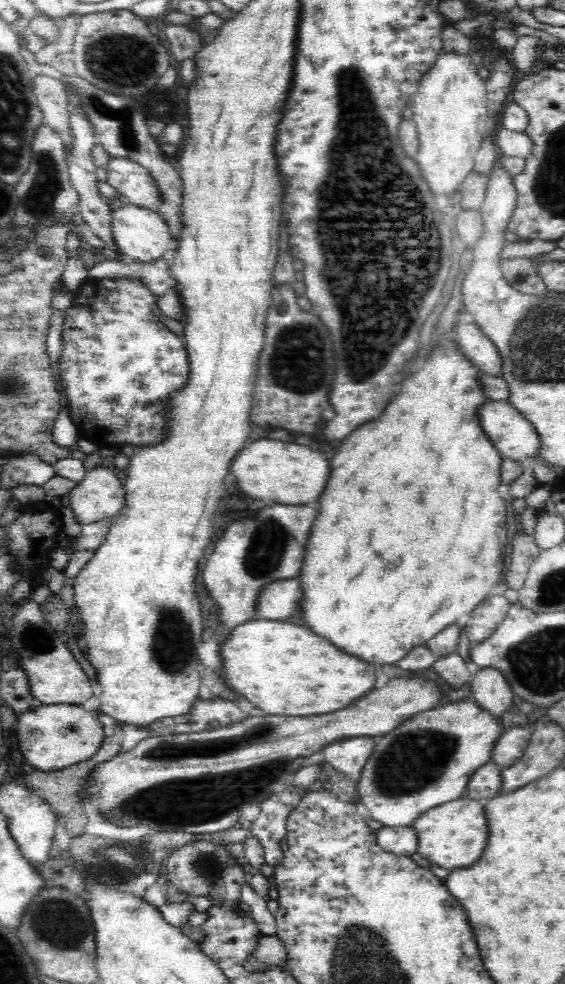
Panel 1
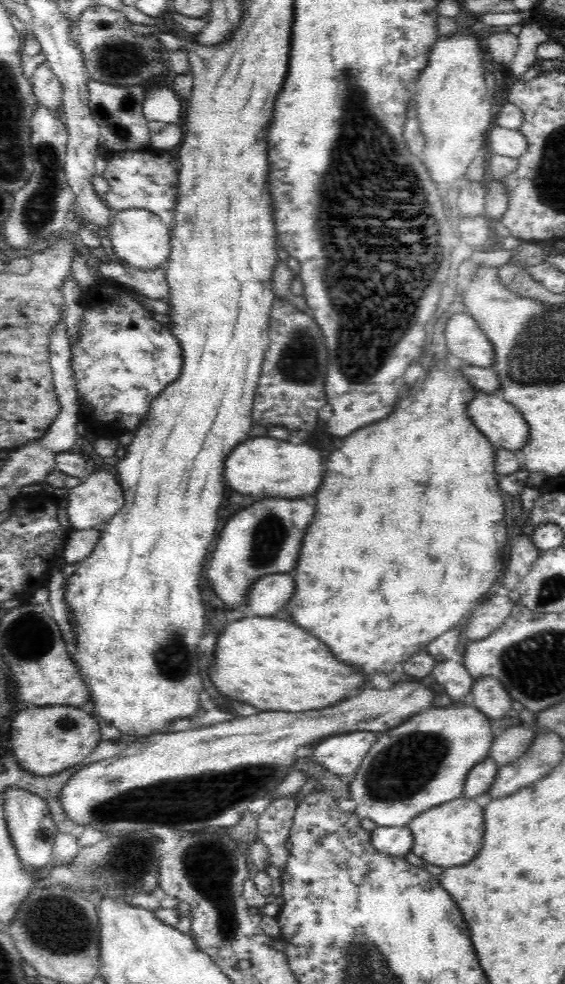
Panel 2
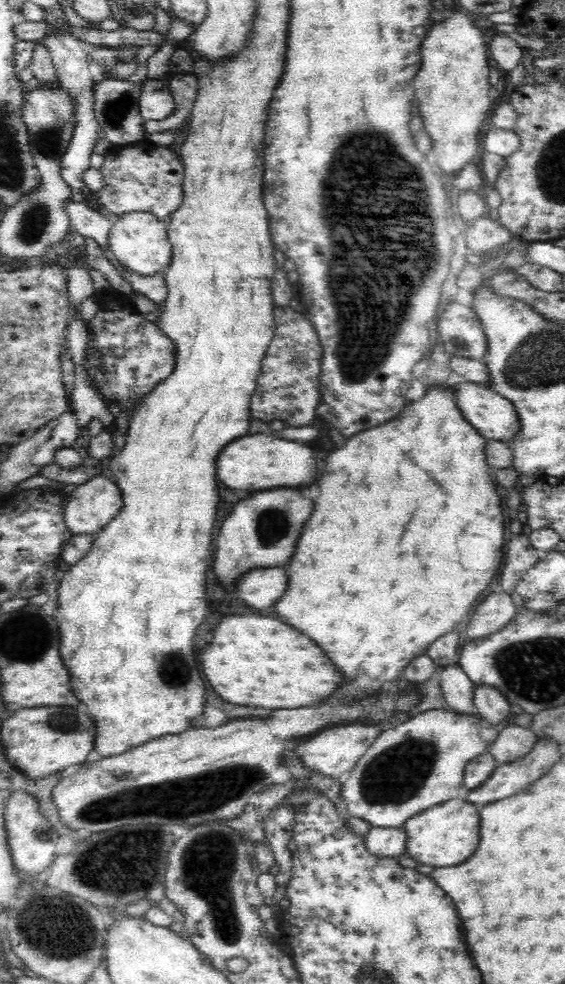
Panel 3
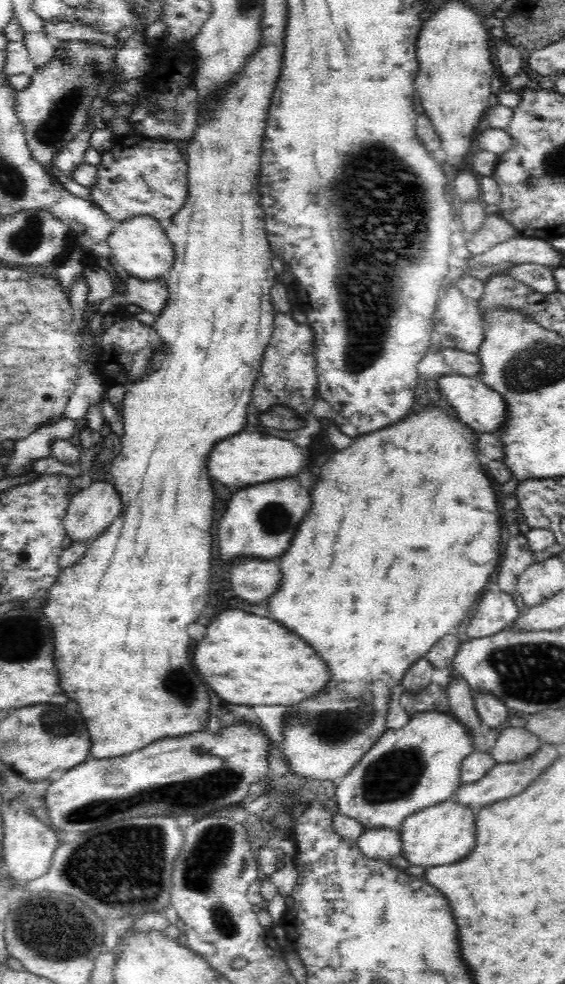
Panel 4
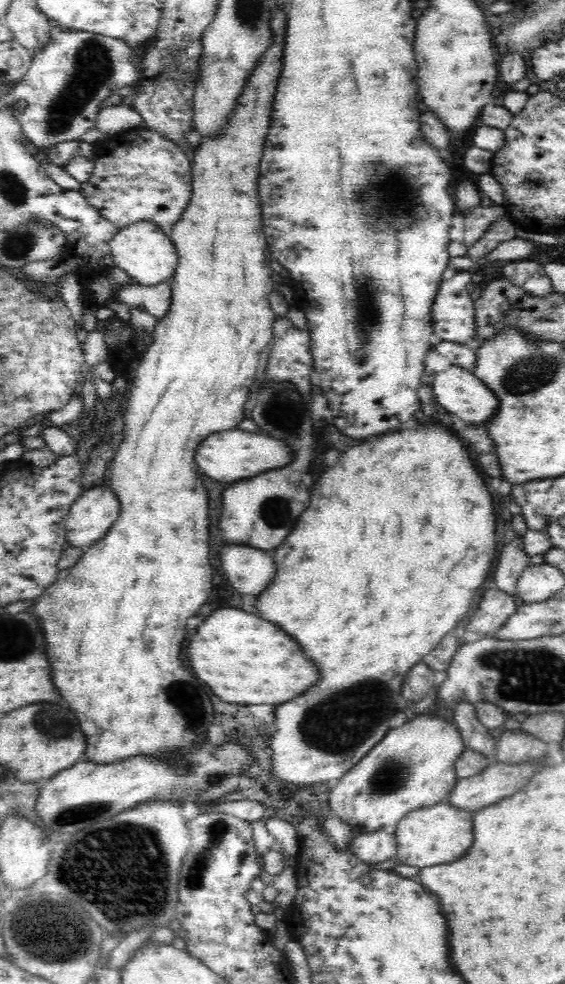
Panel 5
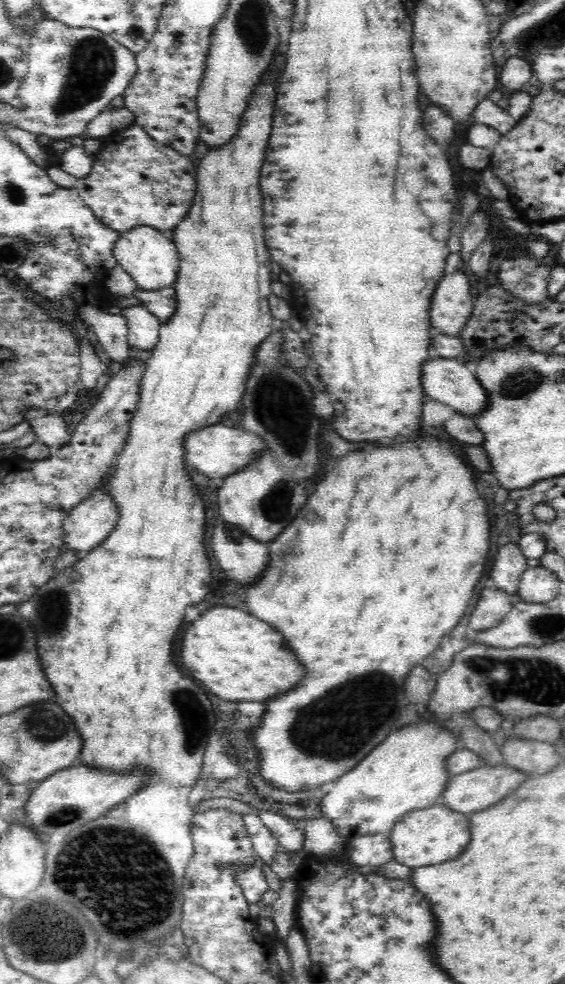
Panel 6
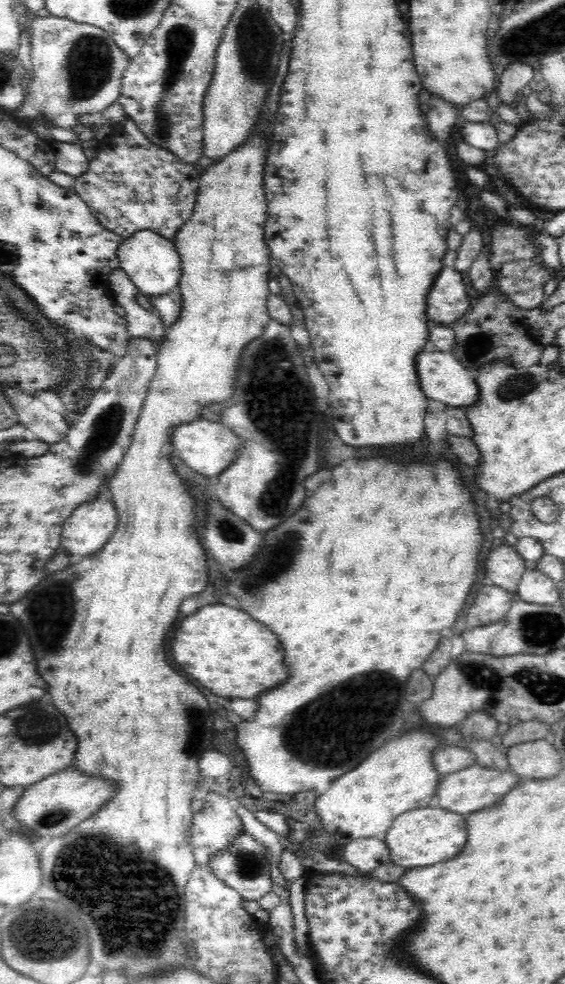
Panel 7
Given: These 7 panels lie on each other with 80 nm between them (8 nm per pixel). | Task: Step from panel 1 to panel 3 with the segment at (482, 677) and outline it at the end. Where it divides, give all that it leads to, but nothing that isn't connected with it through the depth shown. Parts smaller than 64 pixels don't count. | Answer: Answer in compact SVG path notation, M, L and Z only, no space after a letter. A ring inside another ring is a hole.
M476 687L473 693L475 714L489 724L502 722L510 713L510 702L494 687Z

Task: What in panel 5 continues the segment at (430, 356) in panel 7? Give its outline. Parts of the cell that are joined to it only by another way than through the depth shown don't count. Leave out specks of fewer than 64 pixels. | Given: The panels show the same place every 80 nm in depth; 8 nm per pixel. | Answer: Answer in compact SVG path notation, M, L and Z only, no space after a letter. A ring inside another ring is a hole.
M451 365L446 370L434 375L432 390L438 404L452 414L454 419L476 425L485 426L485 422L498 410L499 400L474 373L458 365Z

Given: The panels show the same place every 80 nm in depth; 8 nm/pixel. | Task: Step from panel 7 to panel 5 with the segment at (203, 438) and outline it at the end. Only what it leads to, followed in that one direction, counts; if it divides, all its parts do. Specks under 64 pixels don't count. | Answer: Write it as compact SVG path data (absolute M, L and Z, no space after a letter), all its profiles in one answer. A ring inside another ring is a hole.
M236 428L214 432L213 435L206 436L199 442L193 461L197 464L200 472L214 481L230 484L236 480L248 480L252 476L262 476L261 474L265 470L283 467L292 458L294 458L292 450L286 444L282 444L280 440Z

